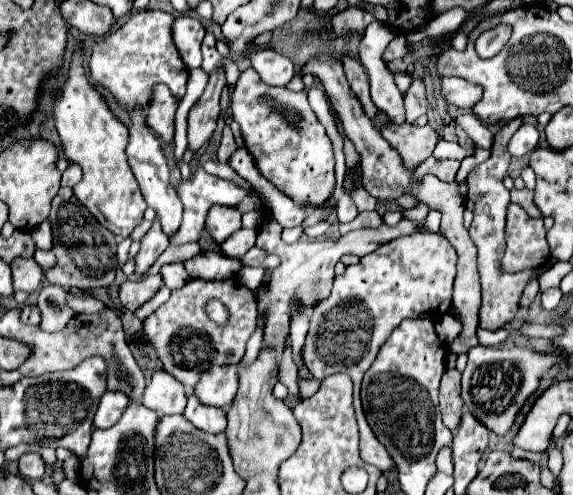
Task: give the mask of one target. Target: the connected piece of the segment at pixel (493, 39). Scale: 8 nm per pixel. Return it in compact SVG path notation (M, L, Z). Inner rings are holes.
M498 24L490 30L486 30L478 40L476 40L476 52L482 58L492 58L496 56L502 48L504 42L512 36L512 26L510 24Z

